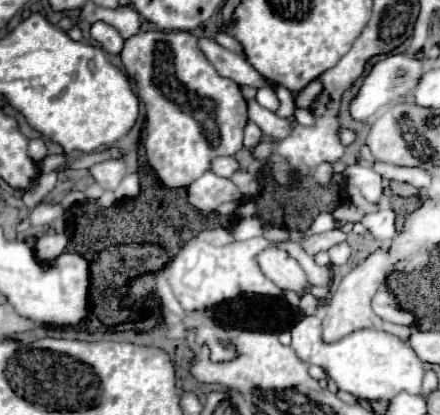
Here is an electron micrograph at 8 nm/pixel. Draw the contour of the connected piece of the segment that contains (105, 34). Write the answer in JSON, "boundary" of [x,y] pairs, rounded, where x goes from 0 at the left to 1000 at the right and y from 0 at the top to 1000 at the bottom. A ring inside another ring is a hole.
{"boundary":[[[216,53],[207,58],[207,92],[243,125],[243,130],[270,130],[280,116],[280,92],[275,82],[248,63],[243,53]]]}

